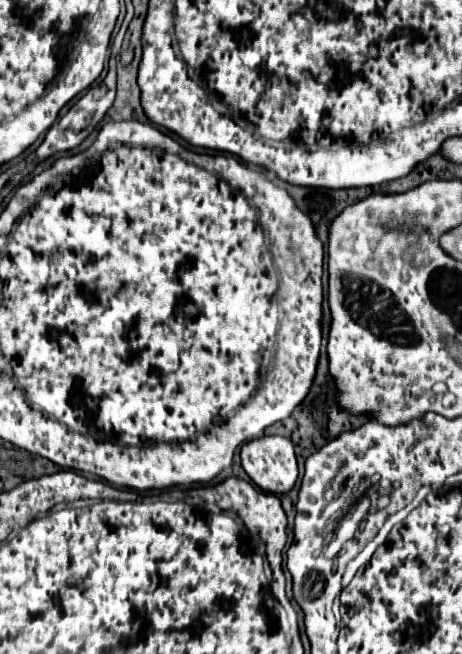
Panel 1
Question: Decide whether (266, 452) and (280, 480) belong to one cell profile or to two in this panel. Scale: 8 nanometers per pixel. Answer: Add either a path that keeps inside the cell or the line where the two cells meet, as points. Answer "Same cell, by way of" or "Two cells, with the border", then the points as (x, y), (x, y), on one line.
Same cell, by way of (273, 468)

